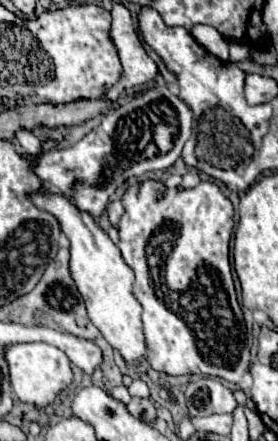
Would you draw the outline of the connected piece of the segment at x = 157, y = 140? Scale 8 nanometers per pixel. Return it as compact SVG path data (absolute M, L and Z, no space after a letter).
M157 85L143 95L109 111L103 121L89 131L81 141L67 149L51 149L33 157L33 173L47 185L57 187L59 193L71 197L75 205L89 211L95 219L109 203L109 195L129 177L139 177L145 171L167 169L191 137L193 113L189 105L173 95L167 85Z

